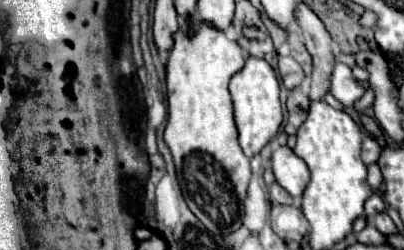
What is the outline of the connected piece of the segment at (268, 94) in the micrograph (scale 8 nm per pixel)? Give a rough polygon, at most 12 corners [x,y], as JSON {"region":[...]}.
{"region":[[261,58],[233,74],[239,146],[251,158],[281,126],[279,82]]}

